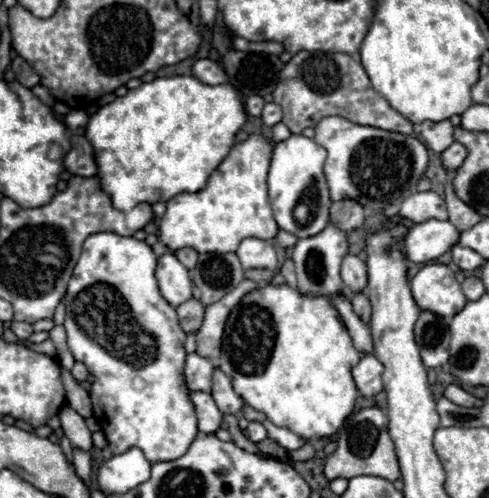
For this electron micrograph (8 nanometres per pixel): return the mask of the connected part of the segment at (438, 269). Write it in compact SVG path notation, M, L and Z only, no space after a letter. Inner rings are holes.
M440 262L424 264L410 280L410 288L422 310L430 310L442 318L452 318L468 302L454 272Z

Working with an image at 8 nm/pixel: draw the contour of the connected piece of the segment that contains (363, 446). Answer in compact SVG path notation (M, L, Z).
M376 406L364 408L364 410L356 412L354 416L348 416L346 424L338 432L336 452L326 458L324 474L328 480L334 480L334 478L350 480L350 478L362 476L362 474L380 476L380 478L386 478L390 482L400 478L400 466L396 460L394 442L388 434L388 418L380 408L376 408Z

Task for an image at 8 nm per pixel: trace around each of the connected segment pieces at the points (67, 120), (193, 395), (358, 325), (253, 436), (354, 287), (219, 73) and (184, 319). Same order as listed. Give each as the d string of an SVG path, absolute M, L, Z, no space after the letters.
M72 109L64 118L64 124L70 129L85 127L88 123L88 114L83 109Z
M190 392L190 402L196 408L198 430L204 434L214 434L220 428L222 414L220 414L218 406L214 404L212 396L208 392Z
M340 294L340 296L334 296L332 302L334 302L334 306L336 306L336 310L338 310L340 318L342 318L342 322L346 324L350 336L352 336L354 348L356 348L358 352L362 352L362 354L372 352L372 350L374 350L374 348L372 348L372 334L370 334L368 326L354 314L352 304L350 304L342 294Z
M250 422L248 424L248 428L246 428L246 432L248 432L248 438L252 440L252 442L260 442L260 440L264 440L268 434L266 434L266 428L260 424L260 422Z
M346 254L342 260L342 280L350 292L362 292L368 284L366 262L360 256Z
M196 60L194 66L192 66L192 74L204 82L204 84L210 84L210 86L216 86L216 84L224 84L226 82L226 74L222 70L222 66L218 62L212 62L212 60Z
M190 298L184 304L180 304L176 312L178 312L178 320L184 332L196 332L204 320L204 306L196 298Z

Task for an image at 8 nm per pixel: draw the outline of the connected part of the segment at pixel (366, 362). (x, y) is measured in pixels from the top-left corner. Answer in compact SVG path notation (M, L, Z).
M374 354L362 356L358 366L352 368L352 376L356 382L356 388L362 396L374 396L382 392L382 370L384 366Z

